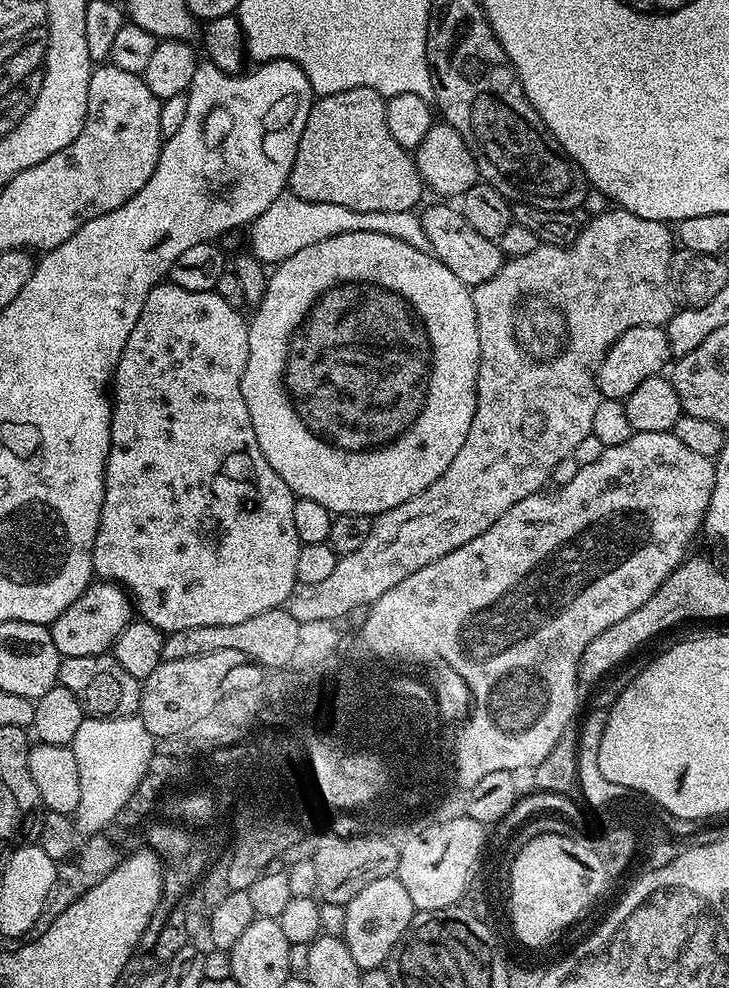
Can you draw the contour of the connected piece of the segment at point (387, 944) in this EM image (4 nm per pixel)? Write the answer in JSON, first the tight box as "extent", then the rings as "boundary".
{"extent":[342,876,417,970],"boundary":[[[396,876],[378,878],[378,882],[370,882],[363,890],[358,890],[346,910],[346,930],[342,939],[350,946],[350,954],[354,962],[358,962],[361,970],[365,968],[383,968],[388,963],[388,956],[394,946],[402,938],[402,934],[410,926],[417,910],[414,902],[410,902],[410,894],[406,894],[406,886]]]}

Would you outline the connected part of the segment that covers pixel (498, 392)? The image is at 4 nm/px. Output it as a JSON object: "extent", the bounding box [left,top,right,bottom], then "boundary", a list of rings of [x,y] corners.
{"extent":[286,206,674,626],"boundary":[[[615,206],[609,207],[609,212],[600,212],[593,218],[589,224],[585,223],[581,227],[578,238],[570,246],[554,246],[553,244],[541,244],[534,254],[526,254],[526,258],[508,258],[504,265],[486,282],[475,285],[472,288],[472,301],[474,302],[474,314],[478,318],[478,338],[480,339],[480,365],[478,366],[478,382],[476,383],[476,409],[474,410],[474,422],[470,422],[470,434],[466,434],[466,442],[462,442],[462,450],[458,450],[454,462],[446,466],[442,478],[422,494],[410,498],[410,502],[402,502],[402,506],[394,506],[394,510],[386,510],[381,516],[375,517],[372,521],[372,529],[366,537],[366,542],[359,550],[354,550],[354,554],[346,554],[339,557],[334,566],[333,572],[317,584],[310,584],[301,587],[289,599],[286,607],[288,612],[301,626],[308,622],[334,622],[339,616],[344,616],[347,612],[352,612],[355,608],[363,609],[370,606],[390,586],[398,586],[402,578],[410,578],[414,570],[422,570],[422,566],[430,566],[430,562],[438,562],[442,554],[450,554],[450,550],[458,550],[458,546],[466,546],[470,538],[478,538],[482,530],[490,530],[514,502],[522,502],[522,498],[530,498],[535,492],[541,491],[544,484],[552,476],[552,471],[563,462],[564,459],[571,457],[576,451],[578,442],[589,439],[592,435],[594,426],[594,413],[598,410],[601,402],[600,387],[596,384],[596,372],[600,369],[600,363],[606,358],[610,346],[626,334],[634,326],[664,326],[672,317],[674,311],[674,292],[670,287],[670,265],[672,263],[672,254],[674,251],[674,236],[670,231],[669,225],[662,220],[651,220],[650,218],[638,218],[638,214],[630,214],[624,208]]]}

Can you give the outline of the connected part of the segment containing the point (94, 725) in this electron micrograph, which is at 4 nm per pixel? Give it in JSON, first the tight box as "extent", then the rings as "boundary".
{"extent":[70,715,154,834],"boundary":[[[139,715],[113,720],[85,718],[78,726],[70,745],[78,758],[78,806],[74,813],[76,827],[84,834],[100,834],[116,815],[129,807],[128,799],[137,795],[137,788],[153,756],[154,738],[140,721]]]}

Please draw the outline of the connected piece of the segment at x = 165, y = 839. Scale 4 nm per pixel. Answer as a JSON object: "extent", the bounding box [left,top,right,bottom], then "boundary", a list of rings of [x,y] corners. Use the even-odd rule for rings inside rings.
{"extent":[138,822,210,952],"boundary":[[[158,822],[148,827],[143,827],[143,838],[145,847],[161,859],[163,866],[162,894],[160,895],[158,905],[155,906],[155,913],[151,916],[151,921],[147,924],[143,937],[139,940],[138,950],[144,952],[153,951],[158,940],[158,936],[167,922],[169,912],[172,911],[189,893],[190,889],[195,887],[206,872],[210,858],[207,850],[199,843],[200,840],[189,833],[185,825],[168,824]]]}

